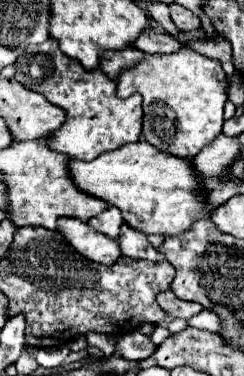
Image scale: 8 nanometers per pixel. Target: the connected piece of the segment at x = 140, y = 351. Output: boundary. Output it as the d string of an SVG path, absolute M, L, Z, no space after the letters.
M129 332L117 342L115 352L121 354L125 360L145 360L155 352L155 346L149 336L141 332Z

